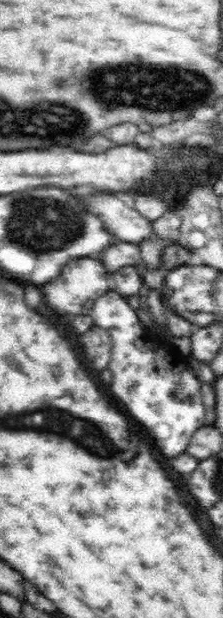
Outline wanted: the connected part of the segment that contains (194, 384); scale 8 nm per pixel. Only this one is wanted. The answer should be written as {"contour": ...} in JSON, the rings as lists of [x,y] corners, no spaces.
{"contour":[[[114,290],[93,303],[89,317],[94,326],[105,329],[111,337],[113,348],[108,366],[113,378],[111,390],[125,410],[149,432],[153,444],[165,458],[177,458],[186,452],[192,434],[206,424],[202,384],[195,374],[171,361],[169,351],[161,352],[163,342],[153,334],[145,334],[135,308]]]}

